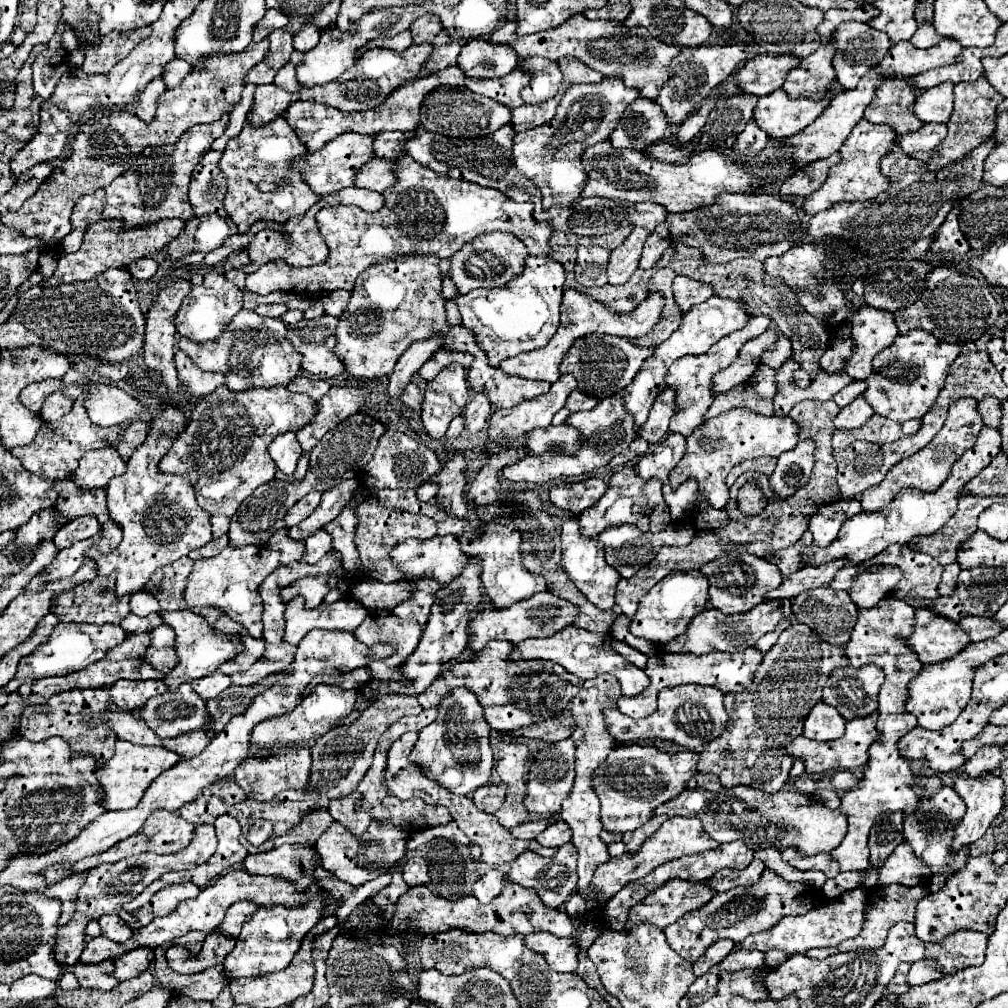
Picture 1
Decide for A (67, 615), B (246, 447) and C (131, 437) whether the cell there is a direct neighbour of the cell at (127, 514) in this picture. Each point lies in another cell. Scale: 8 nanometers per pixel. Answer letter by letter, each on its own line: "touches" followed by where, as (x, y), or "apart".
A: touches (119, 597)
B: touches (185, 476)
C: touches (142, 442)

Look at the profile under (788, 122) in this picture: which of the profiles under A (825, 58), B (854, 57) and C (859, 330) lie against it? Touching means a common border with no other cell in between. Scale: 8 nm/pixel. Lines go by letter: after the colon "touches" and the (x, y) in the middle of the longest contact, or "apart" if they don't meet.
A: touches (806, 96)
B: touches (840, 84)
C: apart

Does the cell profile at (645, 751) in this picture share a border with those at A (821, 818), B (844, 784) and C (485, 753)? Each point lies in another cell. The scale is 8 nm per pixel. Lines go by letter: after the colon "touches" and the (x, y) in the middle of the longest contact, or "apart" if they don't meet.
A: touches (653, 811)
B: apart
C: apart

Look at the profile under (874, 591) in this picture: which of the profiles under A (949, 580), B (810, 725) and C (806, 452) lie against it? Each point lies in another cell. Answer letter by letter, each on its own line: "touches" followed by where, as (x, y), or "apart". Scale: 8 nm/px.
A: apart
B: apart
C: apart

